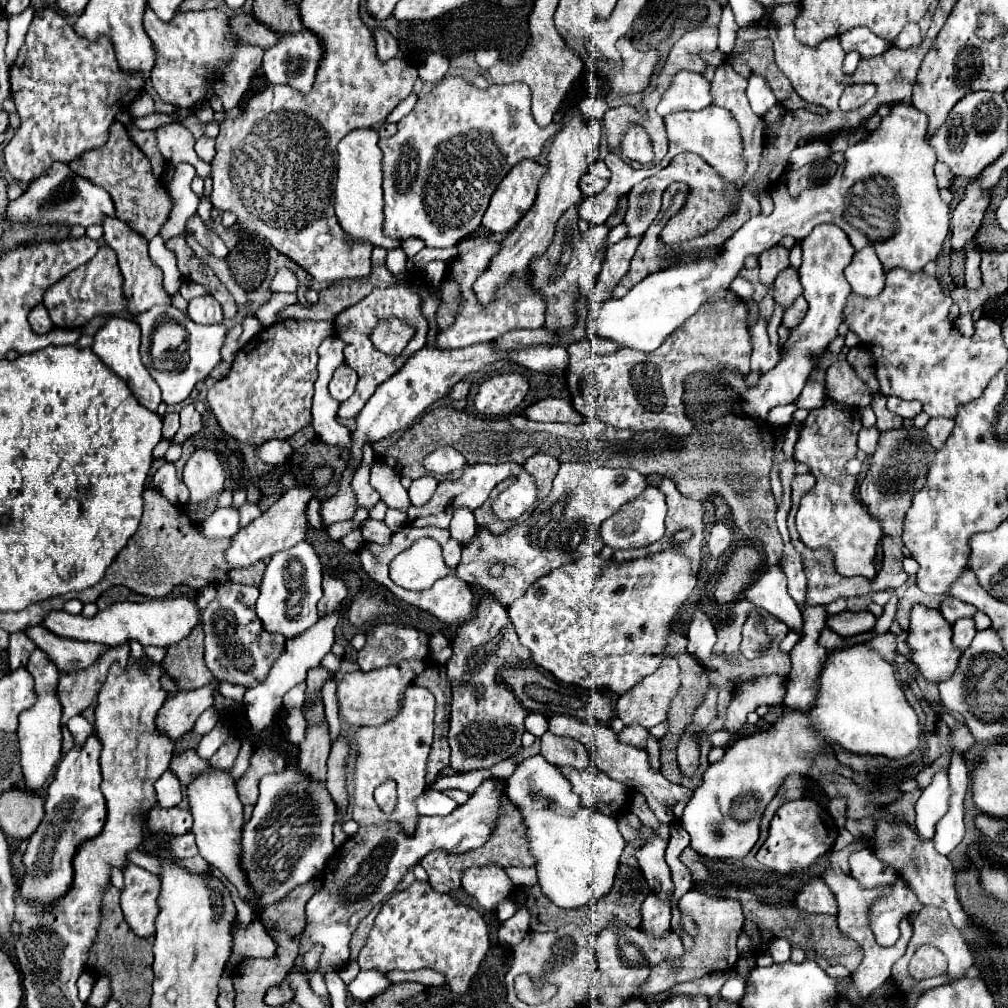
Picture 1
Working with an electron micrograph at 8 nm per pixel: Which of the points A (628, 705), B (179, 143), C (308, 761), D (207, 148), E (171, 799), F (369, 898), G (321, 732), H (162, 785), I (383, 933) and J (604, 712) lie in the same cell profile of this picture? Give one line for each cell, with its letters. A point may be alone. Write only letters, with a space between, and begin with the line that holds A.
A
B
C G
D
E H
F
I
J

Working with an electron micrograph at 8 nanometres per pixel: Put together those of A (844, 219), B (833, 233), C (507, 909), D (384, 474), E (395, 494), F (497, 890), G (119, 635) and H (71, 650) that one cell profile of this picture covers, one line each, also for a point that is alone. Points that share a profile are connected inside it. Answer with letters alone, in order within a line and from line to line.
A
B
C
D E
F
G
H

